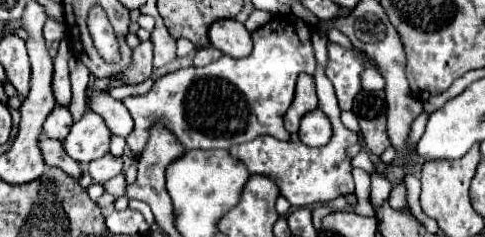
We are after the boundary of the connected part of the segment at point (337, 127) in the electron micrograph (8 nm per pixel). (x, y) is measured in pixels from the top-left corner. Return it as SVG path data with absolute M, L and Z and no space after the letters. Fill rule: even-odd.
M317 64L315 72L313 72L313 80L315 80L317 96L319 96L319 108L323 110L323 114L329 118L329 122L333 126L333 136L331 136L327 146L309 148L301 142L291 142L291 140L281 142L281 140L271 138L271 136L259 136L251 142L237 144L229 150L237 160L241 160L247 166L247 170L251 174L273 176L279 184L281 196L287 198L293 208L313 206L319 202L331 202L337 196L345 196L345 194L351 194L355 190L353 176L351 176L351 158L347 156L347 148L357 144L359 136L343 126L343 122L339 118L341 110L337 106L333 84L325 76L325 70L321 64ZM309 202L313 202L313 204L309 204Z

